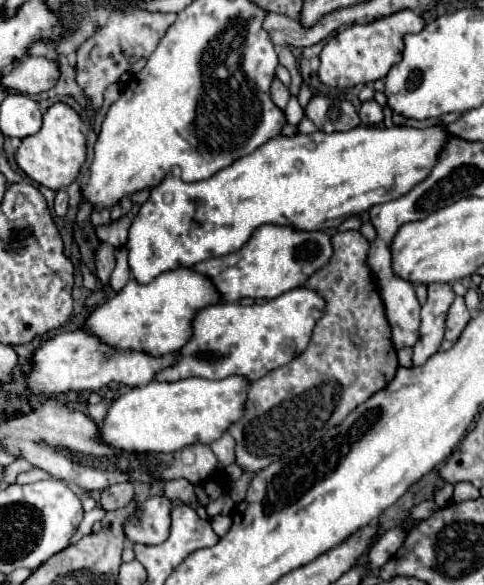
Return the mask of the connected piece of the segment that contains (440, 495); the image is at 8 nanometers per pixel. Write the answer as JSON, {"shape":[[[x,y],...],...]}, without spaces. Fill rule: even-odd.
{"shape":[[[444,483],[442,487],[438,487],[438,489],[434,491],[434,503],[436,503],[438,507],[446,507],[446,505],[452,501],[452,489],[454,489],[452,483]]]}

